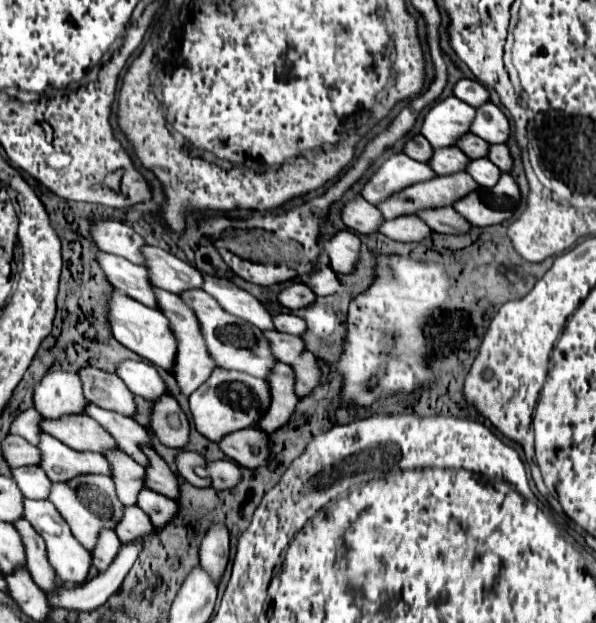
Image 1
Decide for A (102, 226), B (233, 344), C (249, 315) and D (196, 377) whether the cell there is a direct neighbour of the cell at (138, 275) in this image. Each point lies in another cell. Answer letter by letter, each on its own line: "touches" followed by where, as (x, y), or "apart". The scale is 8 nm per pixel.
A: touches (119, 255)
B: apart
C: apart
D: touches (154, 297)

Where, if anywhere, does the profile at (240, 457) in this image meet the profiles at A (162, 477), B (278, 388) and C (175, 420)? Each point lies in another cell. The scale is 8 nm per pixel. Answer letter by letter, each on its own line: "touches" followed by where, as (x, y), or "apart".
A: apart
B: touches (261, 429)
C: apart

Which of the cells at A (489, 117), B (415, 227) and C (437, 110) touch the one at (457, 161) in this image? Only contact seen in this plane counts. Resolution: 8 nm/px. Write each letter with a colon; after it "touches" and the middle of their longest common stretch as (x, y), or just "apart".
A: apart
B: apart
C: touches (443, 147)

